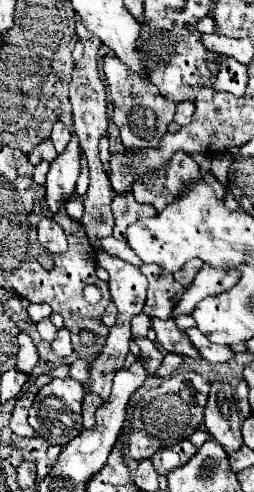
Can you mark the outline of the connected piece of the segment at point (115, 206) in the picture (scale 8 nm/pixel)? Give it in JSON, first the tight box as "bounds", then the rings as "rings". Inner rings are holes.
{"bounds":[112,192,156,240],"rings":[[[132,192],[116,194],[114,200],[112,200],[112,212],[114,212],[114,220],[116,220],[112,236],[118,238],[118,240],[124,240],[124,232],[126,232],[128,224],[156,214],[156,210],[150,204],[138,204],[134,200]]]}

